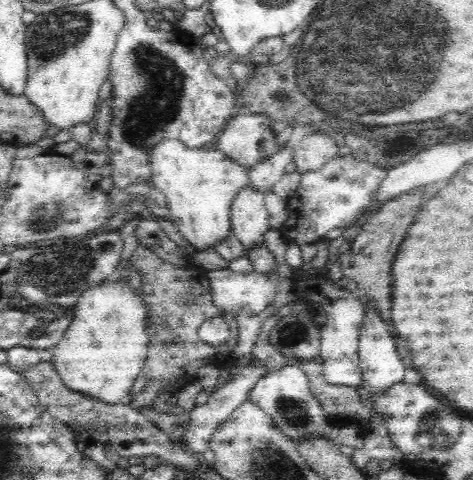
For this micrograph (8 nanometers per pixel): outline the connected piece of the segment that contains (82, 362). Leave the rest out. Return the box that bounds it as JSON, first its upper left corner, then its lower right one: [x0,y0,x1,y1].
[51,280,150,402]

